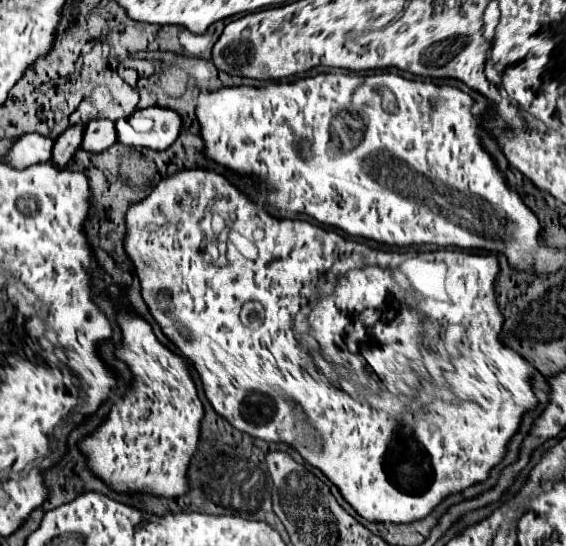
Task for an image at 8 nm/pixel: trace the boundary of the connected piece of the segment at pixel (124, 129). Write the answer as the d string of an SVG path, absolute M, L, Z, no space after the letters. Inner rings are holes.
M147 107L137 109L127 119L119 119L115 125L119 143L165 151L179 137L183 119L173 109Z

